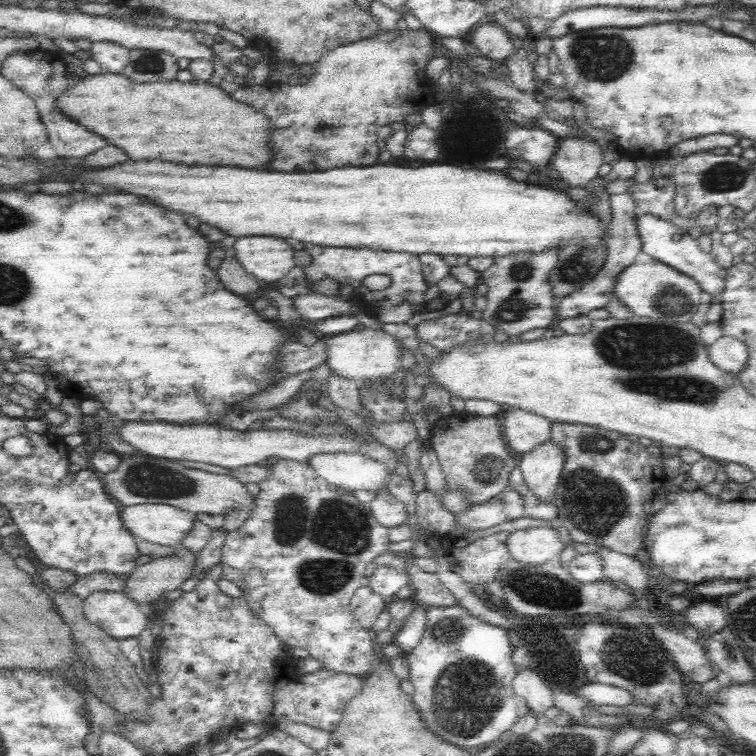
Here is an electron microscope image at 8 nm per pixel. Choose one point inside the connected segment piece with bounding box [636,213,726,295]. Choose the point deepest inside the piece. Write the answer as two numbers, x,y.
662,240

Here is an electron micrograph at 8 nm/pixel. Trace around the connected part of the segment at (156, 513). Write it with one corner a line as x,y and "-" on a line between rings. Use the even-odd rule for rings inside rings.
136,504
120,508
122,526
138,541
165,547
183,546
196,515
166,504

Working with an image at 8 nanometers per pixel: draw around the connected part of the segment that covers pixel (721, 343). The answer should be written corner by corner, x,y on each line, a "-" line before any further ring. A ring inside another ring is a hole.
722,335
708,347
708,358
718,369
736,374
746,364
748,353
746,353
746,345
741,340

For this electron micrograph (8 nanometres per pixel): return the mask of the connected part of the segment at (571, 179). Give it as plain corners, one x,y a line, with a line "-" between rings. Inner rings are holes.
564,137
558,139
557,147
551,163
563,184
584,188
599,176
603,147
594,140

